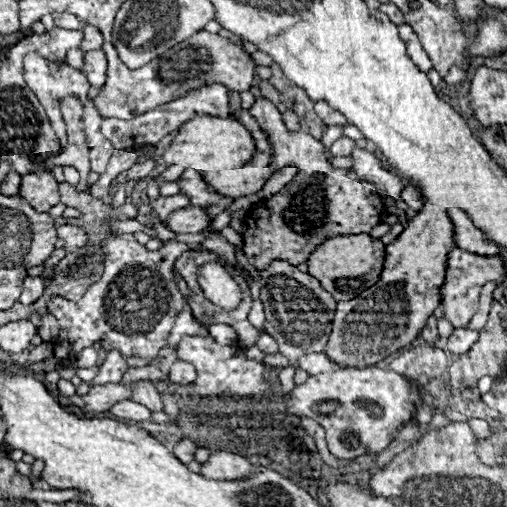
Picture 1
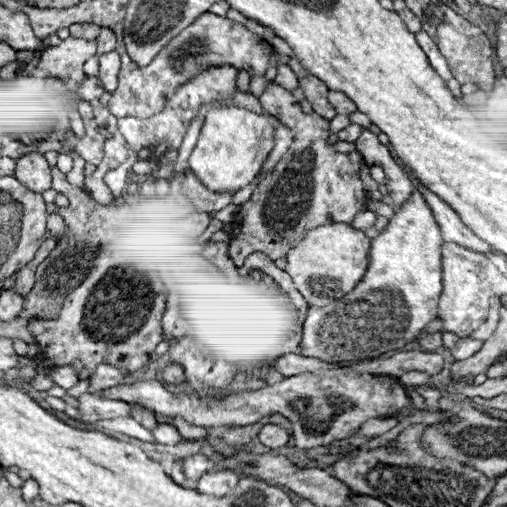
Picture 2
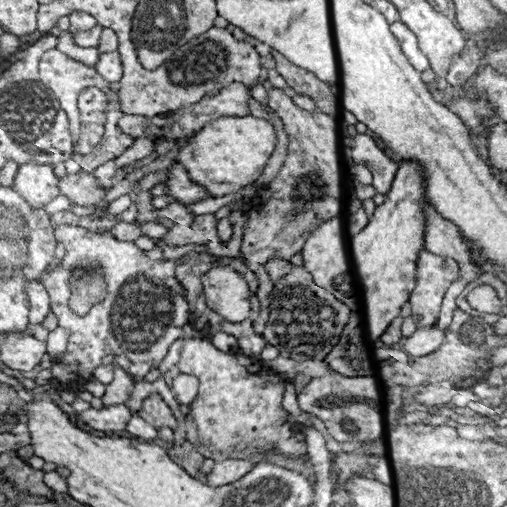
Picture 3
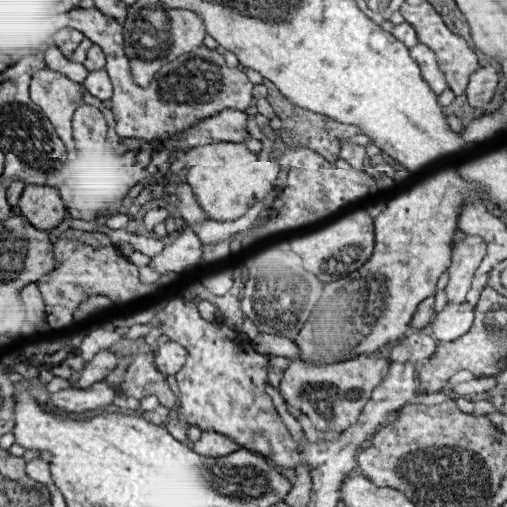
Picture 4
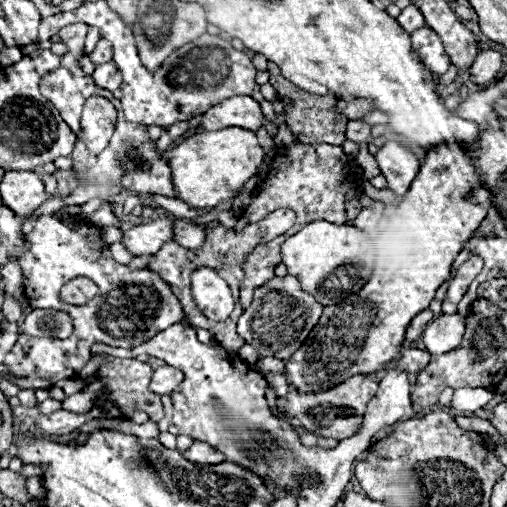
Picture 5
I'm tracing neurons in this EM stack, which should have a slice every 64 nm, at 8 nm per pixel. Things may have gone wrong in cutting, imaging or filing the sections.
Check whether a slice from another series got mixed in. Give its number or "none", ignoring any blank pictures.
none

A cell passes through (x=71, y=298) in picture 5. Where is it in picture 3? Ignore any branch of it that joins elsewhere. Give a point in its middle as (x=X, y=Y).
(x=87, y=290)

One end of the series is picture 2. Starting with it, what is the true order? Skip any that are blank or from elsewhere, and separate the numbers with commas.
2, 1, 3, 4, 5

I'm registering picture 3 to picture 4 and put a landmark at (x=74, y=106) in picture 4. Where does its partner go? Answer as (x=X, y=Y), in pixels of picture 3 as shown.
(x=83, y=86)

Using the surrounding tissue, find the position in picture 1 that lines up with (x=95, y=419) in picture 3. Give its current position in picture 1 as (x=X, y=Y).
(x=80, y=404)

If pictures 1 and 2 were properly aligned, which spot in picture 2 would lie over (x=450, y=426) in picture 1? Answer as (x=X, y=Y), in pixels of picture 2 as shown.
(x=431, y=419)

